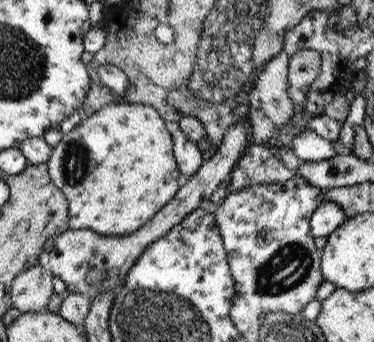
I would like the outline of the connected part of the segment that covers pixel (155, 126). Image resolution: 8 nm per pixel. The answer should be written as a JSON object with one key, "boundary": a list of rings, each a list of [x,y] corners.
{"boundary":[[[108,104],[63,135],[45,164],[50,179],[70,204],[70,229],[130,235],[175,197],[183,181],[172,157],[172,137],[166,125],[152,106]]]}

